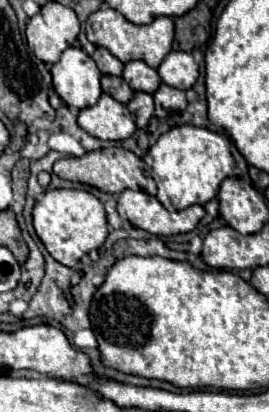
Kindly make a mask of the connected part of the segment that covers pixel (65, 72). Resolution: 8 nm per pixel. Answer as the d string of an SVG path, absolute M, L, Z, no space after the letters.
M68 47L60 61L52 67L52 83L56 93L68 107L76 109L90 107L98 101L102 93L100 77L102 73L96 63L80 47Z

